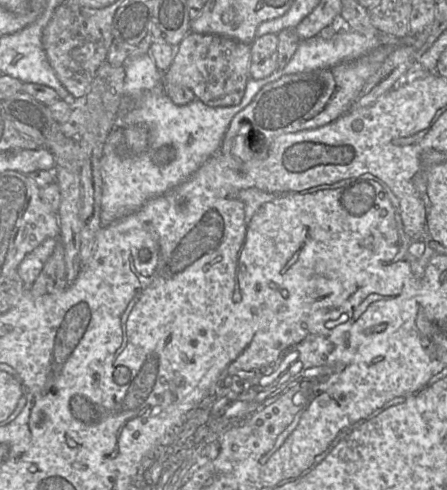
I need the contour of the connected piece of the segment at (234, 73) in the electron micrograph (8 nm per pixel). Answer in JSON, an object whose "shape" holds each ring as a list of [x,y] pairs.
{"shape":[[[191,31],[176,47],[173,61],[163,74],[165,85],[183,85],[208,106],[234,106],[241,102],[246,85],[251,79],[251,48],[237,40]]]}

